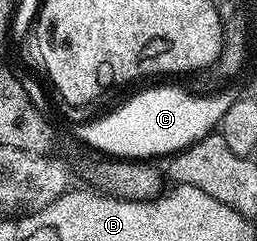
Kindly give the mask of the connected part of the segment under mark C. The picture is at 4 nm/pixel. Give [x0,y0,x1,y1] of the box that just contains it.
[75,85,241,161]

